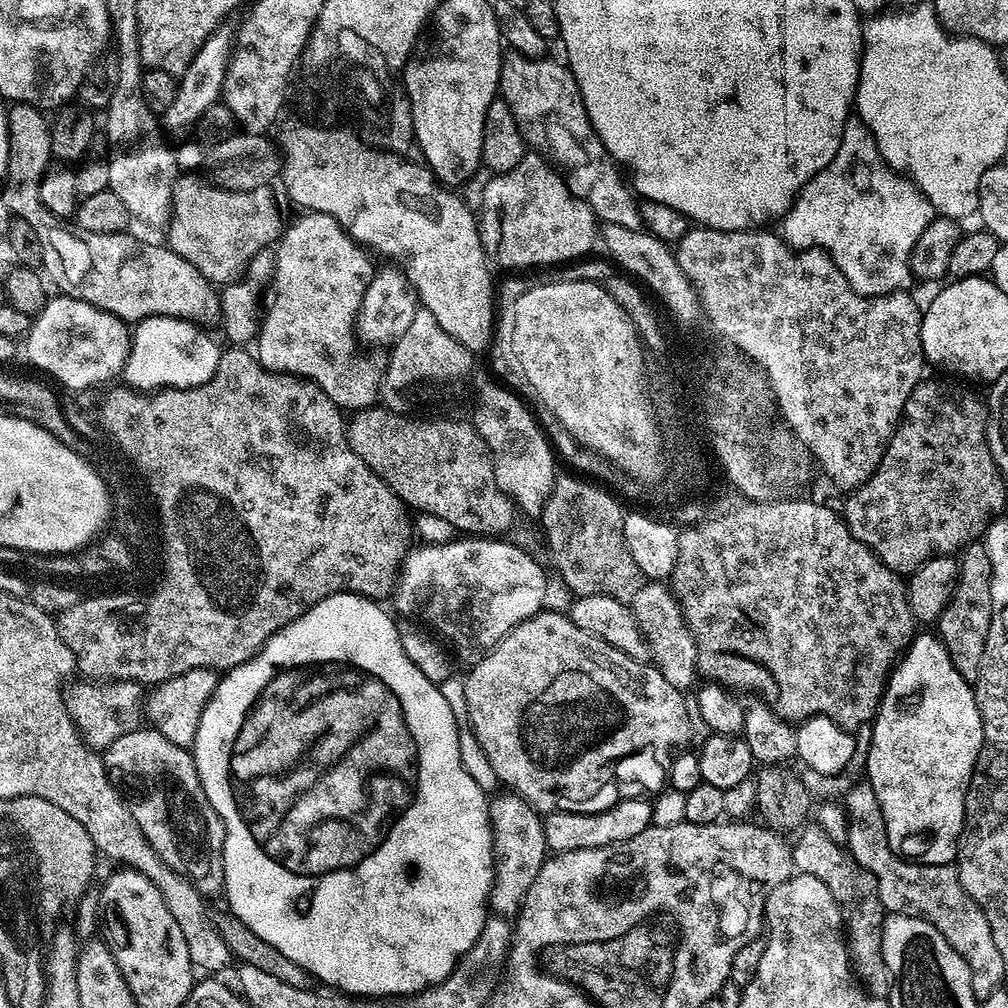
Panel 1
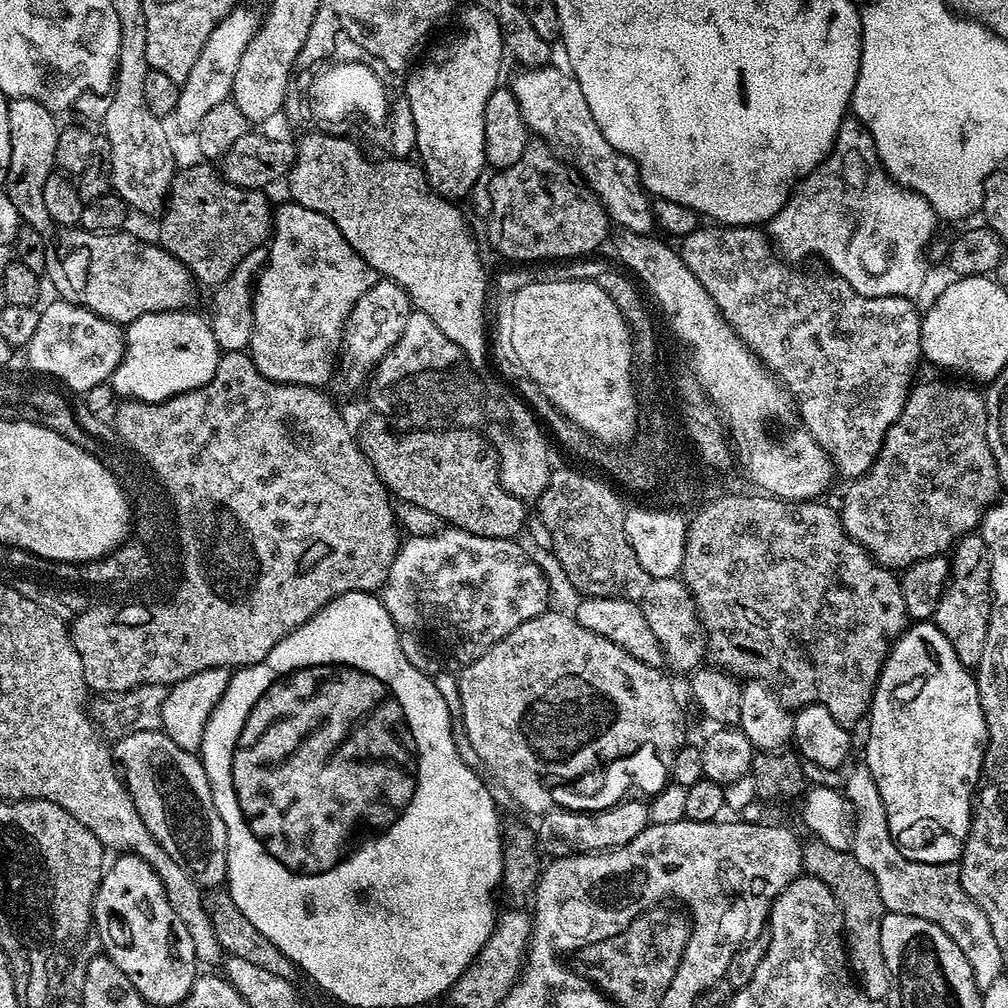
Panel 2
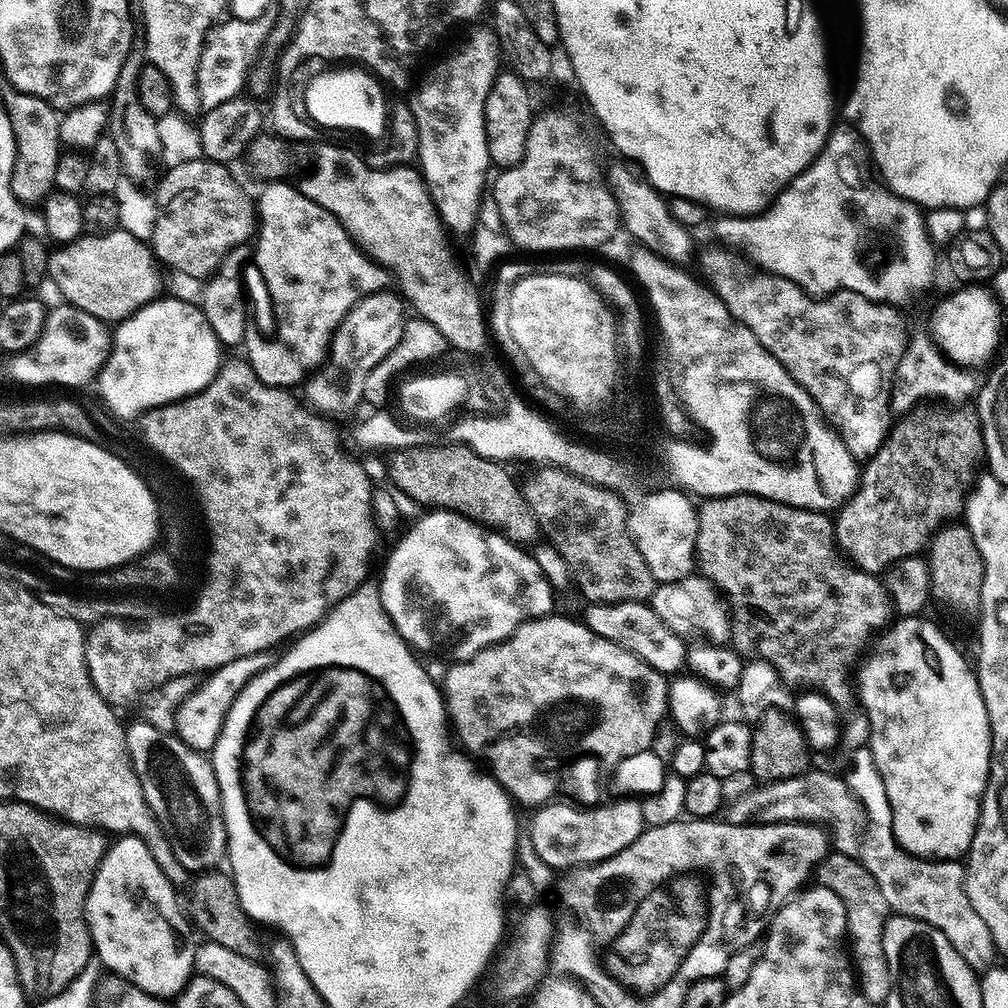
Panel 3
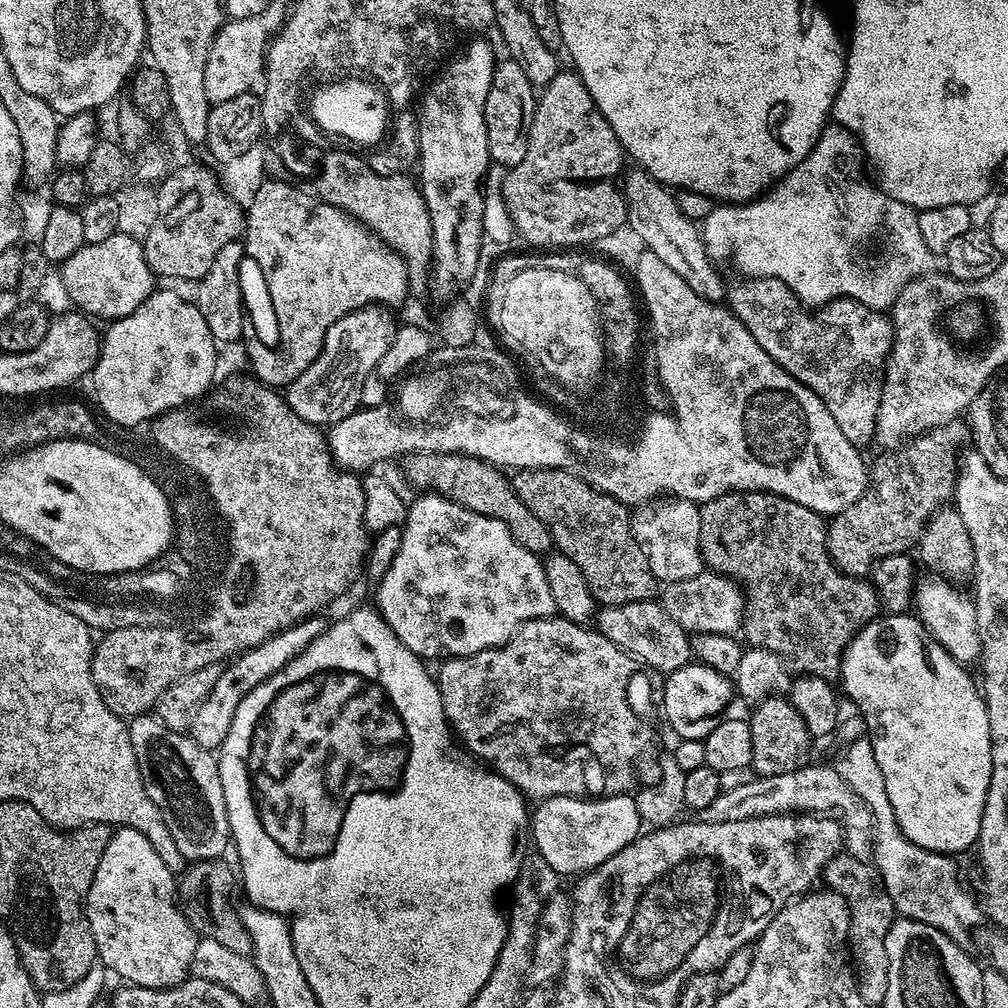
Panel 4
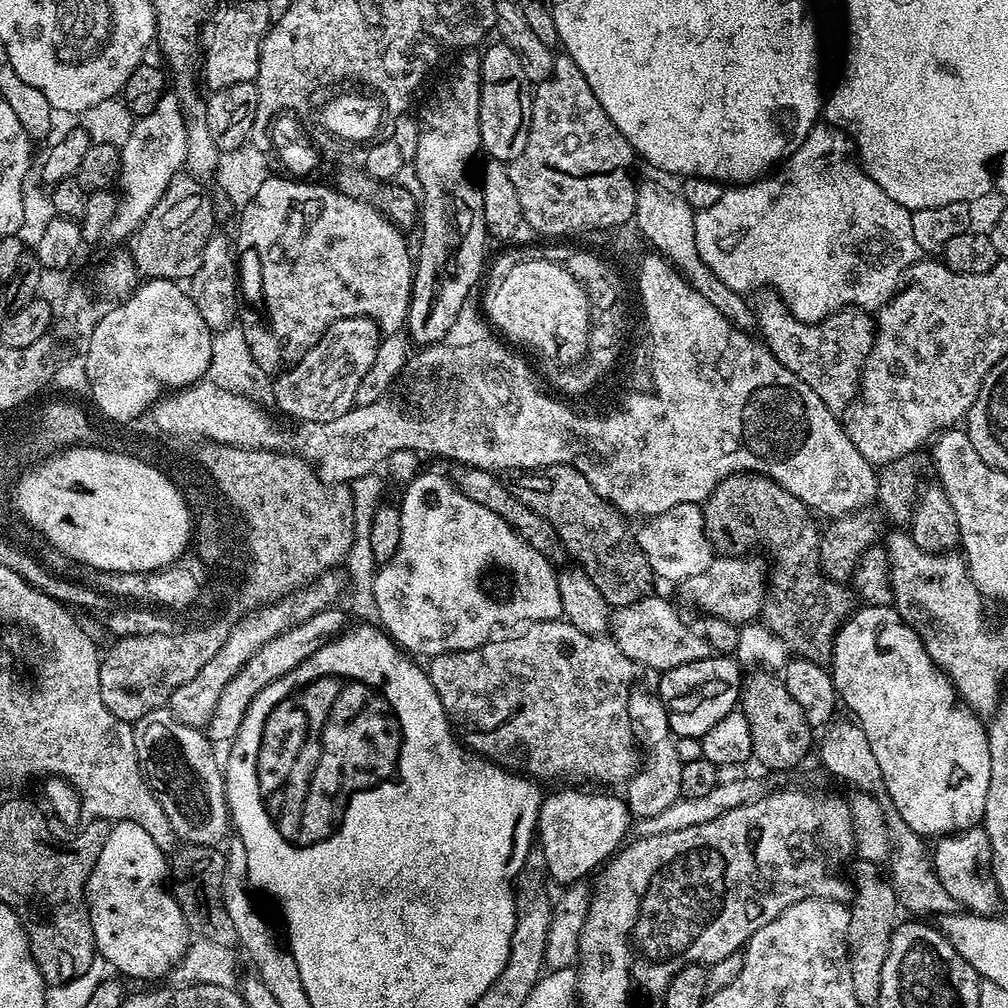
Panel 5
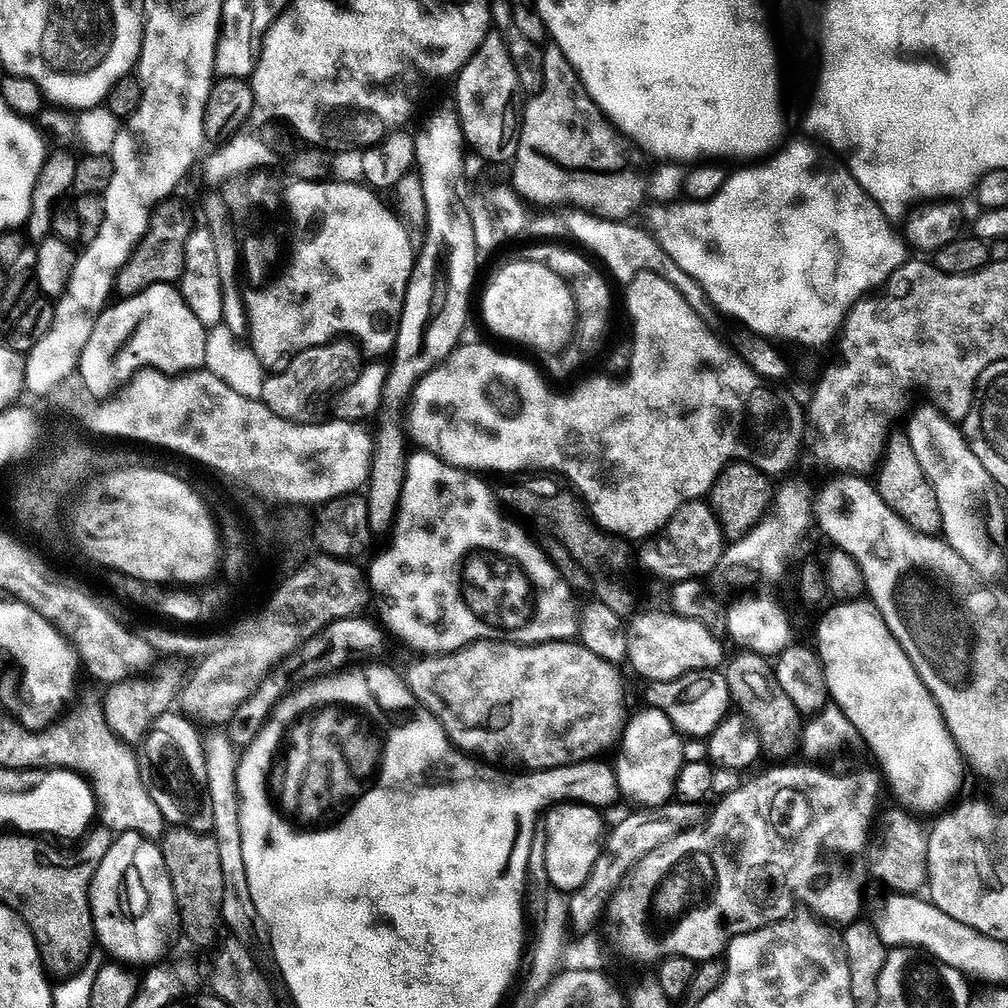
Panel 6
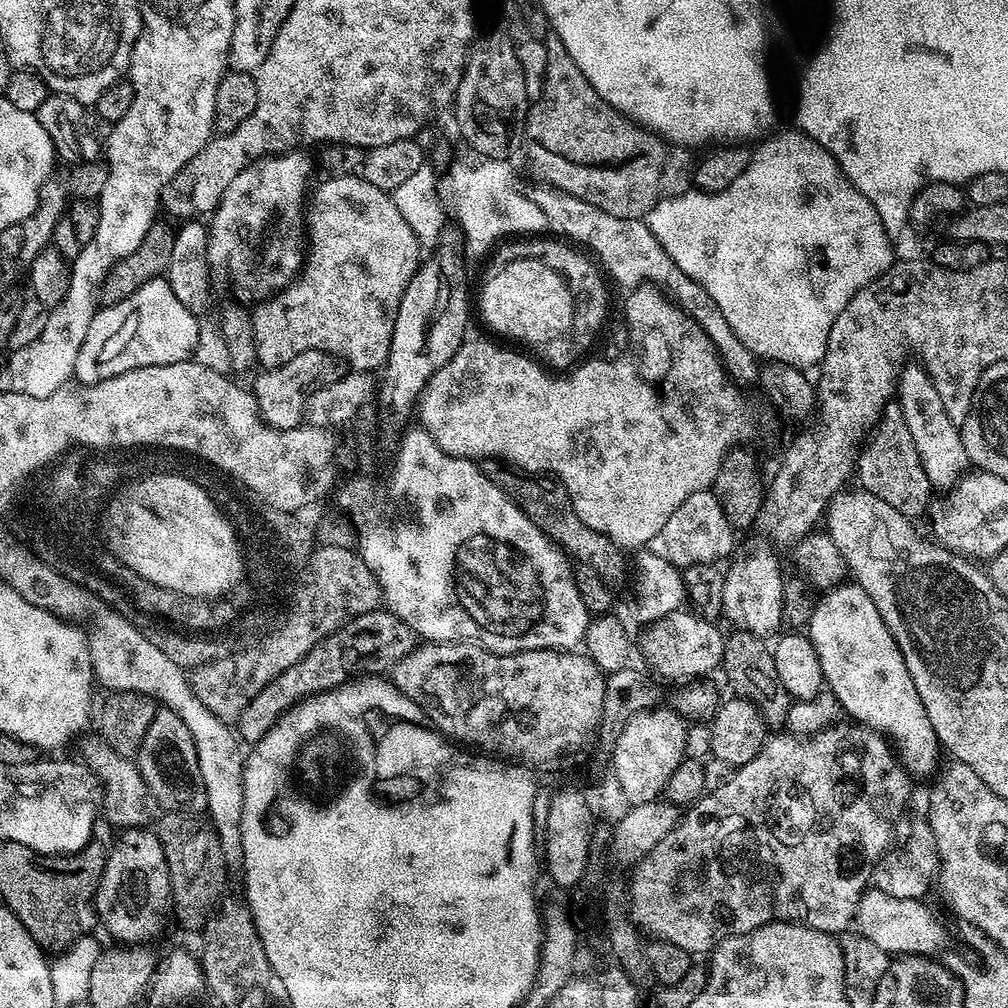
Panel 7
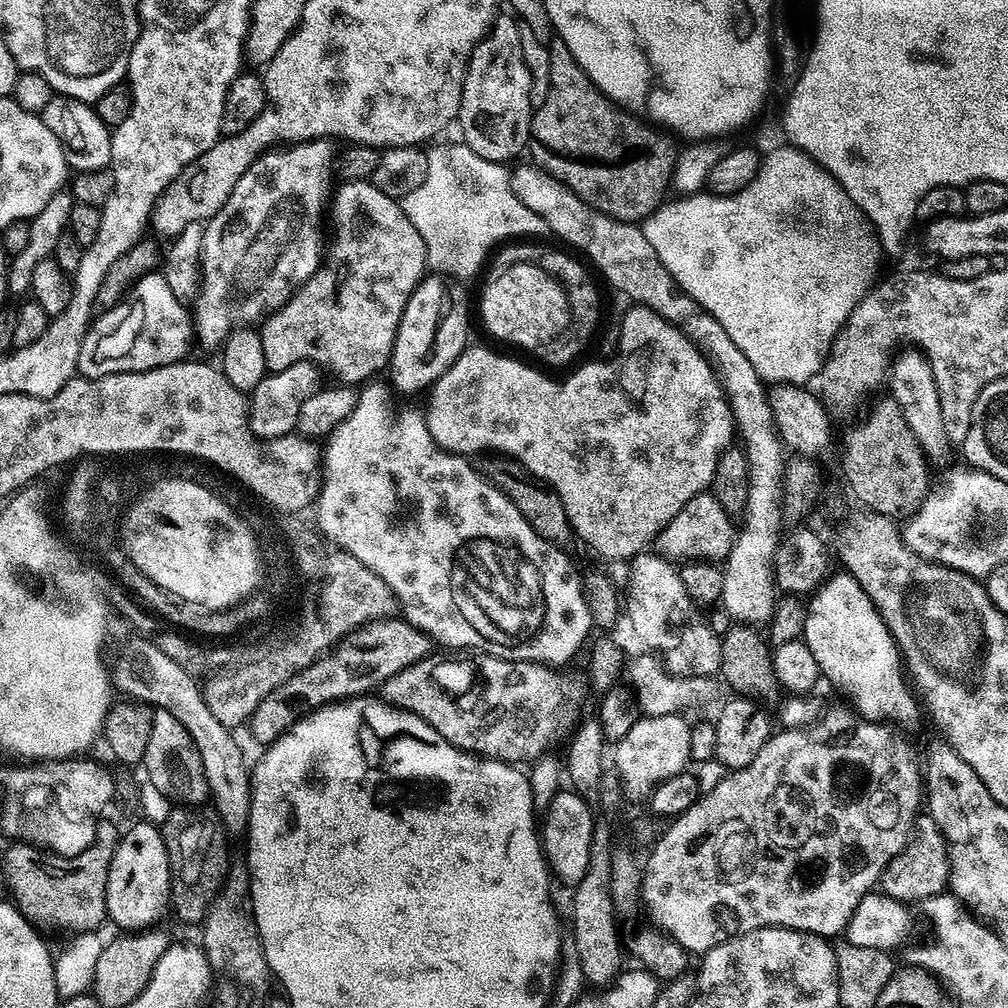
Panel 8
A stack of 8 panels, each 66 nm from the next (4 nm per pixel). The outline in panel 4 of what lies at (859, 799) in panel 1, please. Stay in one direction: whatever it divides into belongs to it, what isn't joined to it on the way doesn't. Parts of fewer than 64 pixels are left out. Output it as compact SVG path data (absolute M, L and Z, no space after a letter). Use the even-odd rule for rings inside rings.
M867 738L852 740L844 748L844 753L834 761L838 774L852 787L852 792L870 806L872 815L872 859L880 876L886 894L894 902L897 913L905 920L926 922L942 930L951 940L964 942L971 928L982 921L982 908L976 900L960 885L956 877L956 864L951 855L931 852L907 840L894 818L894 806L886 798L886 782L878 762L874 758L872 741Z

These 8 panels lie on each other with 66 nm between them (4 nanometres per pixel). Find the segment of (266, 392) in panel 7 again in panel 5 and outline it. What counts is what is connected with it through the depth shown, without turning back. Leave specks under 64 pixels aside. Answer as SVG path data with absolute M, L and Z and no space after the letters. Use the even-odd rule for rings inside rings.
M368 316L334 322L297 364L285 368L273 379L276 381L272 384L272 396L277 406L296 422L326 423L346 414L356 404L358 385L366 378L366 370L374 366L381 339L380 328Z

